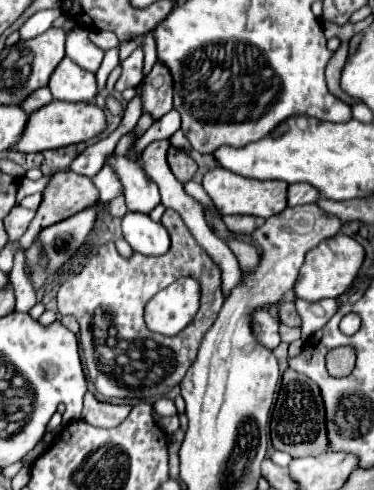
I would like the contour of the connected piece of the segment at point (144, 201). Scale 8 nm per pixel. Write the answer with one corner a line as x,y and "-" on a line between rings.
108,156
106,162
112,164
120,176
126,206
130,212
150,214
162,202
158,186
144,174
138,162
130,162
126,156

